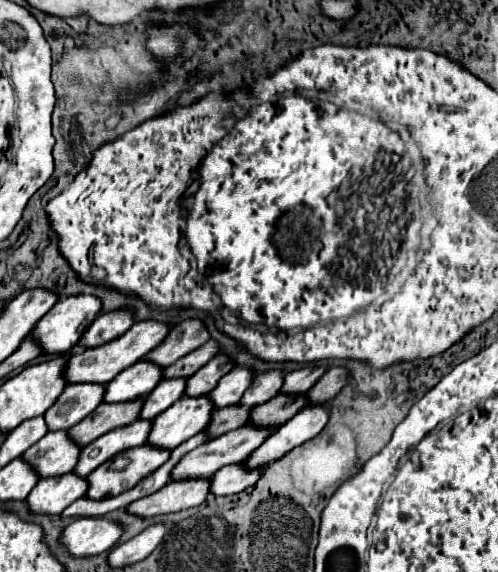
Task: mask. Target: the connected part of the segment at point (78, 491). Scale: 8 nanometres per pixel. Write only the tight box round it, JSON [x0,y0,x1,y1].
[26,472,86,514]

